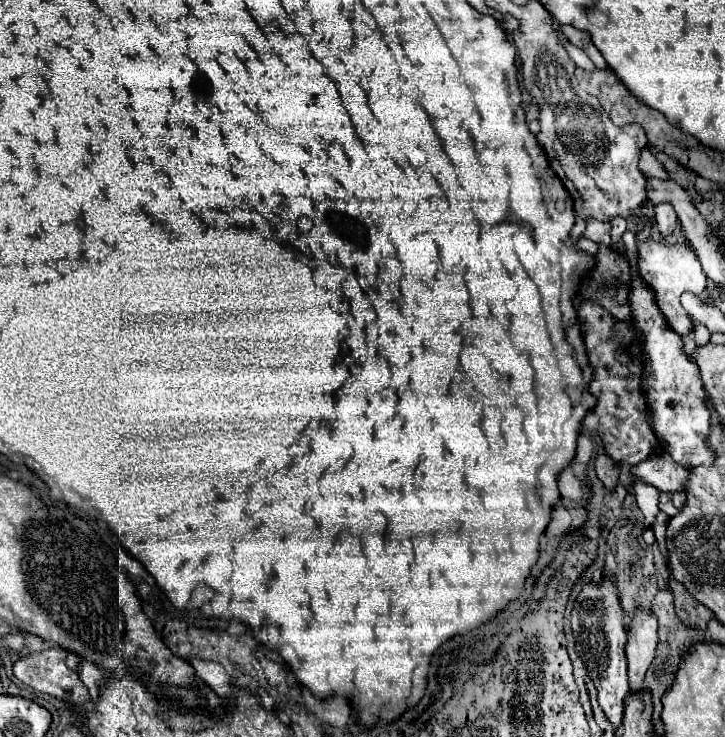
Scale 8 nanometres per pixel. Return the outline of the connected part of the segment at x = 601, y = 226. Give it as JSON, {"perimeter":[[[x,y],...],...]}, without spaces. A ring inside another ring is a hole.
{"perimeter":[[[588,221],[584,237],[588,237],[588,239],[592,239],[598,244],[609,246],[612,242],[611,229],[612,225],[608,221],[606,223],[602,223],[602,221]]]}

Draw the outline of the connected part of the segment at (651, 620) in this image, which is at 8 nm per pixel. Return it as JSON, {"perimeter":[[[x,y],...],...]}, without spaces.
{"perimeter":[[[650,611],[636,613],[632,621],[632,629],[628,631],[628,645],[626,645],[626,657],[628,657],[628,681],[630,691],[642,691],[644,689],[644,675],[654,659],[656,649],[656,617]]]}

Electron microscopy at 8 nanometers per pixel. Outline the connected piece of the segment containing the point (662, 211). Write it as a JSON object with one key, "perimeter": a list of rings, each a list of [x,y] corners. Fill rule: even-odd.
{"perimeter":[[[658,203],[654,209],[656,226],[663,237],[668,237],[676,223],[678,223],[678,217],[674,213],[674,207],[670,203]]]}

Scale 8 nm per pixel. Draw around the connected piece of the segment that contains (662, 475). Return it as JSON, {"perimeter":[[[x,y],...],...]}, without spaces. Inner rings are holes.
{"perimeter":[[[666,451],[654,453],[650,459],[642,461],[638,467],[632,469],[636,477],[642,481],[654,485],[660,491],[684,491],[686,479],[690,475],[690,469],[678,465]]]}

